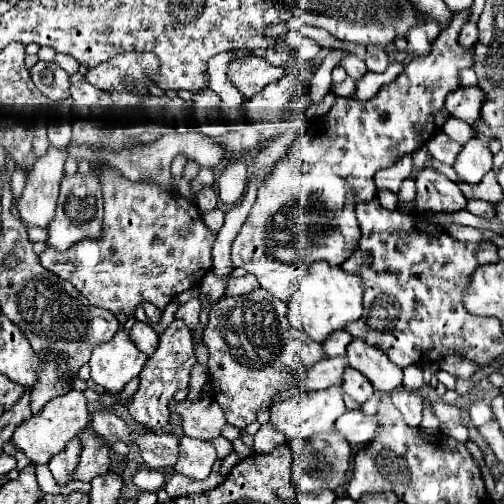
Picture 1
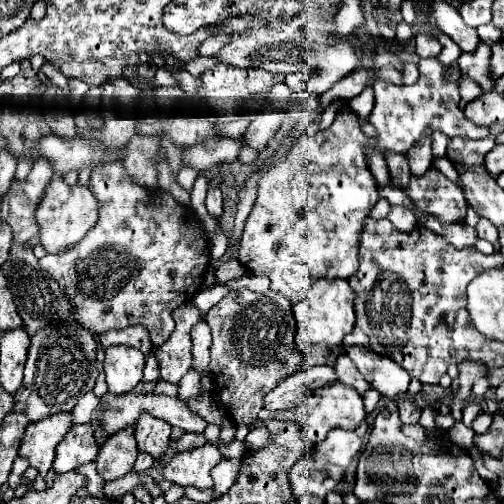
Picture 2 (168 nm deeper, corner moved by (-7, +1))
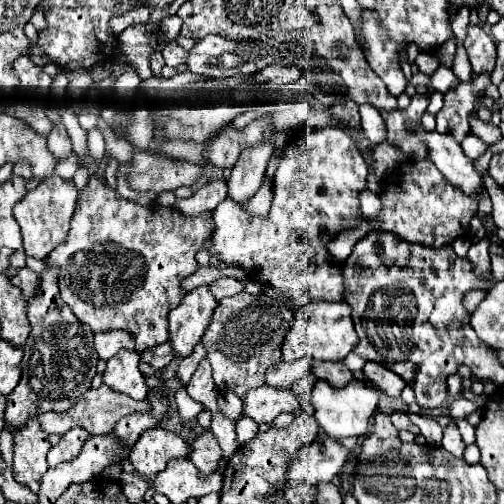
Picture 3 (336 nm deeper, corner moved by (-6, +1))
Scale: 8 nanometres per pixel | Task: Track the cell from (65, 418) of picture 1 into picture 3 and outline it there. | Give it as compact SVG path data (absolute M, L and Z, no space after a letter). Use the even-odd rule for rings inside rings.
M29 419L25 427L15 431L15 451L13 451L13 469L15 481L29 487L33 493L39 491L41 477L49 469L47 451L51 443L47 433L39 427L37 419Z

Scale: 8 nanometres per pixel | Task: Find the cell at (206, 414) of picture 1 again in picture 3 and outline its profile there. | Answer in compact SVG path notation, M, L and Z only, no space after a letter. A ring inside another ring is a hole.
M101 385L99 389L87 389L87 393L83 393L83 397L79 397L79 401L67 409L67 411L47 411L43 415L39 415L37 419L41 421L41 427L45 433L59 433L63 435L65 431L69 431L71 427L79 425L83 427L85 431L89 431L91 435L103 435L103 433L109 433L113 431L115 423L125 417L125 415L131 415L131 413L137 413L137 411L147 411L149 409L149 403L147 401L131 401L131 397L127 395L121 395L121 393L115 393L111 389L107 389L107 385Z

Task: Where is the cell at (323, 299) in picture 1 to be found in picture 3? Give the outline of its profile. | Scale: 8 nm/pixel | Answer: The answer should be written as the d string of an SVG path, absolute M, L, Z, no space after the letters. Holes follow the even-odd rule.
M311 301L295 311L295 317L281 345L281 359L295 361L301 357L309 357L313 361L343 361L357 343L359 343L359 337L353 329L351 307L345 301L339 301L339 303Z

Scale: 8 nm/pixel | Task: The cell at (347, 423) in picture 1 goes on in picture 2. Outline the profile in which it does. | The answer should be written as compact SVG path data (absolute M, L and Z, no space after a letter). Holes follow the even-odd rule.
M336 427L322 443L316 445L316 469L324 471L324 465L328 463L336 463L346 469L362 447L364 439L358 437L356 431Z

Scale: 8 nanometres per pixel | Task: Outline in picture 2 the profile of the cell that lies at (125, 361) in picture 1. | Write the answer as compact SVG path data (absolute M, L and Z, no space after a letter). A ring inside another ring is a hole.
M114 345L106 349L104 373L108 391L114 395L124 395L136 387L142 379L146 357L128 345Z

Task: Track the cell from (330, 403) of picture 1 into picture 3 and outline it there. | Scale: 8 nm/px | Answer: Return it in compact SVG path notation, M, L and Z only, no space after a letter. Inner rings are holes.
M317 381L313 391L313 405L315 405L315 419L319 421L321 429L331 437L331 439L341 439L341 437L361 437L369 431L369 419L377 409L379 403L379 391L363 381L349 381L343 389L335 389L327 385L325 381Z

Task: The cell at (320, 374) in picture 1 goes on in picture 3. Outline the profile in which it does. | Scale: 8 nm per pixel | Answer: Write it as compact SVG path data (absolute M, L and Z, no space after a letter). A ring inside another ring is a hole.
M269 385L251 389L243 399L243 413L255 423L271 423L281 413L293 413L299 407L291 389L271 389Z

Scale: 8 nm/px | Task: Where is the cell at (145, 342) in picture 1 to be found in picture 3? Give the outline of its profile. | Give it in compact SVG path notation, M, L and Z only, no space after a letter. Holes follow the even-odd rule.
M127 331L95 333L93 345L95 345L95 351L97 351L99 359L103 359L103 361L115 357L121 349L129 349L129 351L133 349L133 341L131 341L131 335Z

